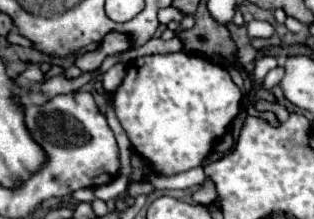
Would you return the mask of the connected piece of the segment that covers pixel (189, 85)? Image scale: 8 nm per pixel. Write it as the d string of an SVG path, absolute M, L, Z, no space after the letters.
M167 53L167 55L147 55L135 59L127 67L127 75L121 87L113 95L115 113L137 153L147 157L157 173L177 175L199 167L213 149L213 143L225 133L229 123L235 119L241 107L243 93L231 81L229 73L213 63L211 59L197 57L193 53Z

